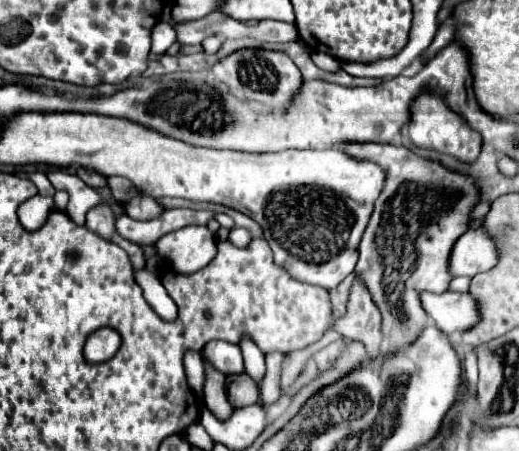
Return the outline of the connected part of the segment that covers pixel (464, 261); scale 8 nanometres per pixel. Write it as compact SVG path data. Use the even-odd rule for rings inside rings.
M484 227L468 229L458 243L454 243L454 251L450 253L450 275L452 277L474 277L476 273L488 271L498 261L496 247Z

